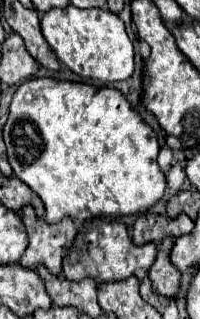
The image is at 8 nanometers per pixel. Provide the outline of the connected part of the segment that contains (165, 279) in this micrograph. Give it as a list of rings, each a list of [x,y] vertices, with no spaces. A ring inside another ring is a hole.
[[[174,237],[162,239],[162,243],[158,245],[156,261],[148,269],[152,289],[164,297],[174,297],[178,291],[178,283],[180,283],[180,271],[170,263],[170,257],[168,257],[172,243],[174,243]]]

